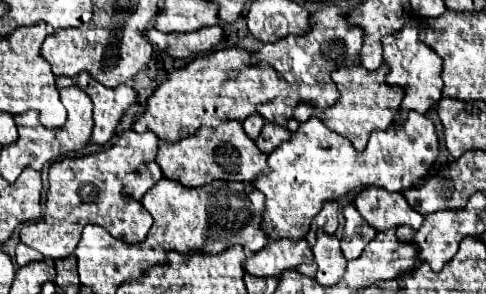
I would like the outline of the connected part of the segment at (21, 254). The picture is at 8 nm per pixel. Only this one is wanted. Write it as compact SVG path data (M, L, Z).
M18 243L18 247L16 247L16 263L20 267L28 265L30 261L42 261L42 259L44 259L42 253L38 253L36 249L32 249L32 247L24 245L24 243Z

